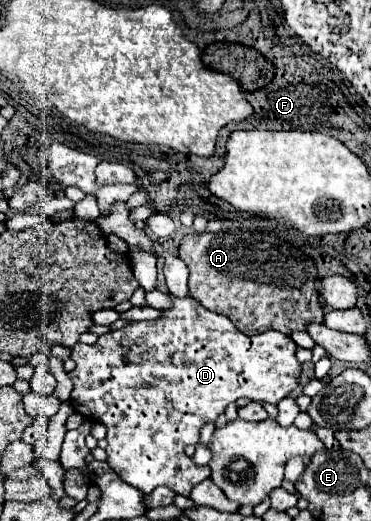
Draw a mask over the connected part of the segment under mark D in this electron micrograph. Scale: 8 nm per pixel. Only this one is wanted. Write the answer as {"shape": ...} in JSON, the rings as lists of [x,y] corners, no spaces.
{"shape":[[[173,297],[173,307],[167,309],[167,311],[163,311],[163,317],[161,317],[161,319],[157,319],[157,321],[135,321],[135,323],[127,325],[125,329],[109,331],[107,335],[101,335],[95,345],[77,345],[77,347],[71,349],[71,359],[77,363],[77,367],[75,367],[75,371],[69,373],[69,377],[71,377],[73,385],[75,385],[69,403],[71,403],[73,409],[75,409],[79,415],[83,415],[85,419],[99,421],[99,423],[103,423],[103,425],[107,427],[107,441],[109,441],[109,447],[105,449],[107,455],[109,455],[107,463],[109,463],[111,469],[117,471],[117,475],[119,475],[125,483],[141,489],[145,495],[149,495],[155,487],[165,485],[165,487],[169,487],[173,493],[189,497],[189,495],[191,495],[191,489],[193,489],[197,483],[201,483],[203,479],[211,477],[211,475],[209,475],[209,467],[201,467],[201,465],[197,465],[191,457],[185,457],[185,447],[197,443],[197,441],[199,441],[199,431],[201,431],[201,427],[203,427],[207,421],[217,421],[217,417],[219,417],[221,413],[225,413],[225,407],[227,407],[229,403],[237,401],[239,397],[249,397],[251,401],[257,401],[257,403],[273,403],[273,405],[277,405],[283,397],[287,397],[287,395],[297,387],[297,377],[299,377],[299,373],[301,373],[301,363],[299,363],[297,357],[295,357],[295,349],[297,349],[297,347],[295,347],[293,339],[287,337],[287,335],[281,335],[281,333],[277,333],[277,331],[265,331],[265,333],[247,337],[247,335],[243,335],[241,331],[237,331],[237,327],[235,327],[225,315],[219,315],[219,313],[213,313],[213,311],[205,309],[201,303],[197,303],[197,301],[191,299],[191,297],[183,297],[183,299]]]}

